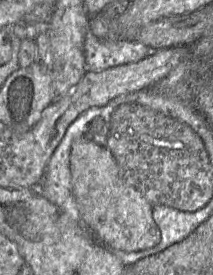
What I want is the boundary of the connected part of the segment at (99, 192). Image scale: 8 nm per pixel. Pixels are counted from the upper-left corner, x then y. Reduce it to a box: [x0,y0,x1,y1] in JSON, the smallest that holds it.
[70,142,160,252]

